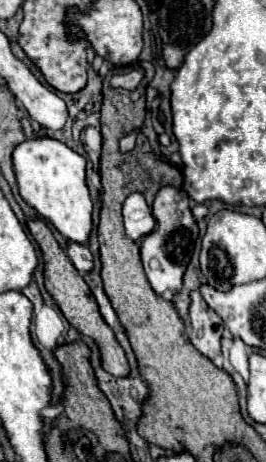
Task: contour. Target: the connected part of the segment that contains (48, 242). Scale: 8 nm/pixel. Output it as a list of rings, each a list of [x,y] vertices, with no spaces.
[[[33,218],[29,220],[27,224],[29,232],[33,234],[33,238],[37,240],[41,252],[43,252],[43,262],[45,262],[45,288],[47,292],[53,296],[53,300],[57,302],[57,306],[61,308],[63,316],[67,318],[67,322],[79,332],[79,334],[85,334],[89,338],[93,338],[97,344],[99,344],[99,350],[101,350],[101,360],[103,360],[103,366],[109,374],[117,376],[117,378],[125,378],[129,376],[131,368],[129,368],[129,362],[127,362],[127,356],[123,352],[123,348],[119,346],[113,330],[107,326],[107,322],[103,320],[101,312],[99,312],[99,306],[95,302],[95,296],[91,294],[89,286],[85,284],[83,276],[75,270],[75,266],[71,264],[71,260],[67,258],[67,254],[61,250],[61,246],[57,244],[55,236],[51,234],[51,230],[45,226],[43,220],[39,218]]]

